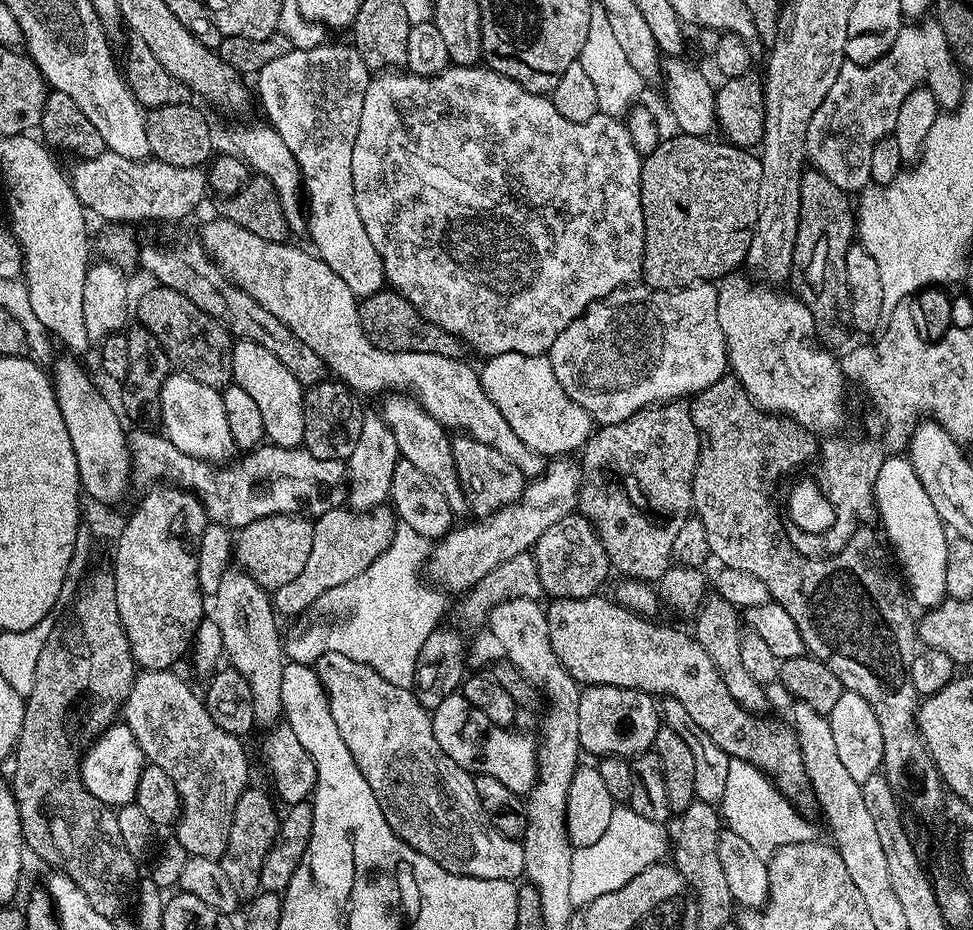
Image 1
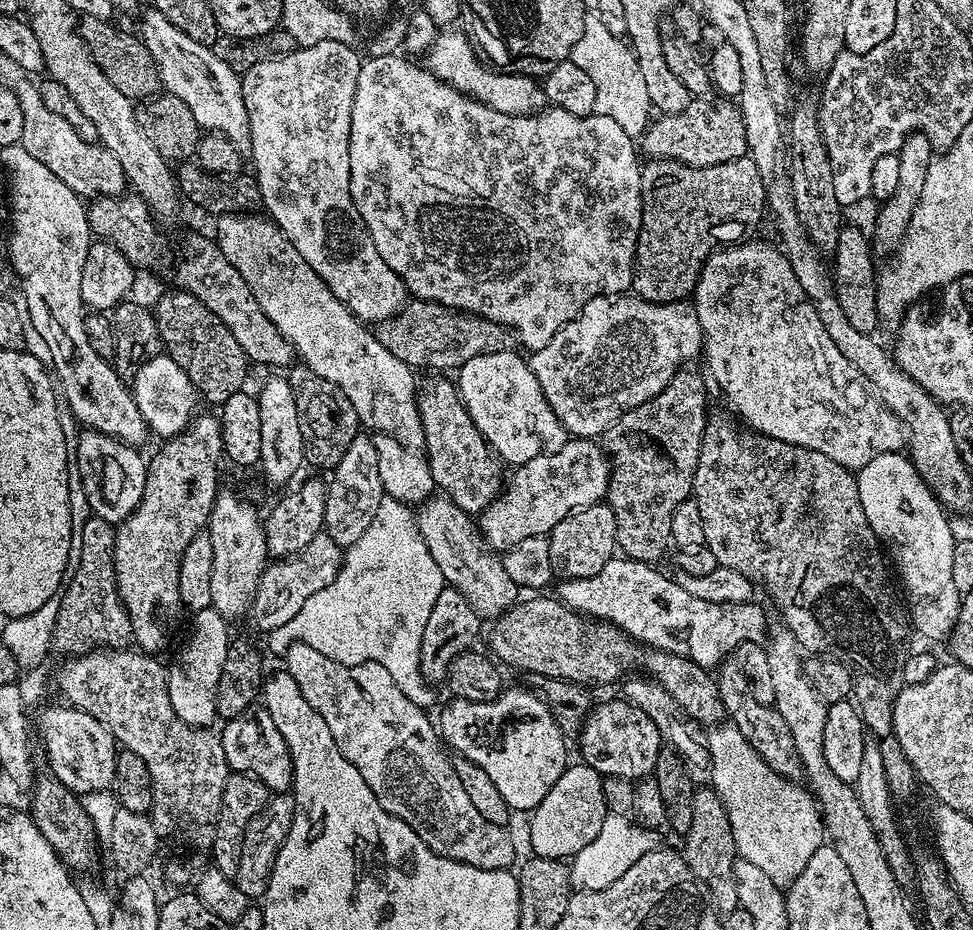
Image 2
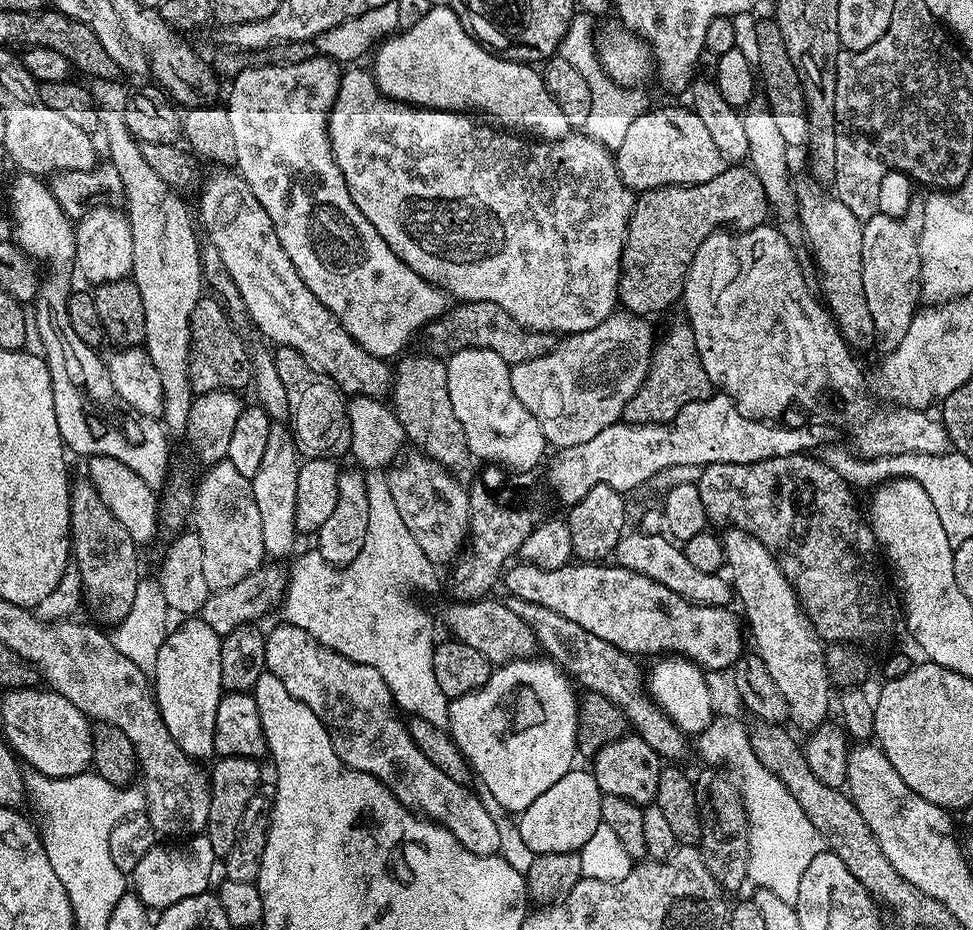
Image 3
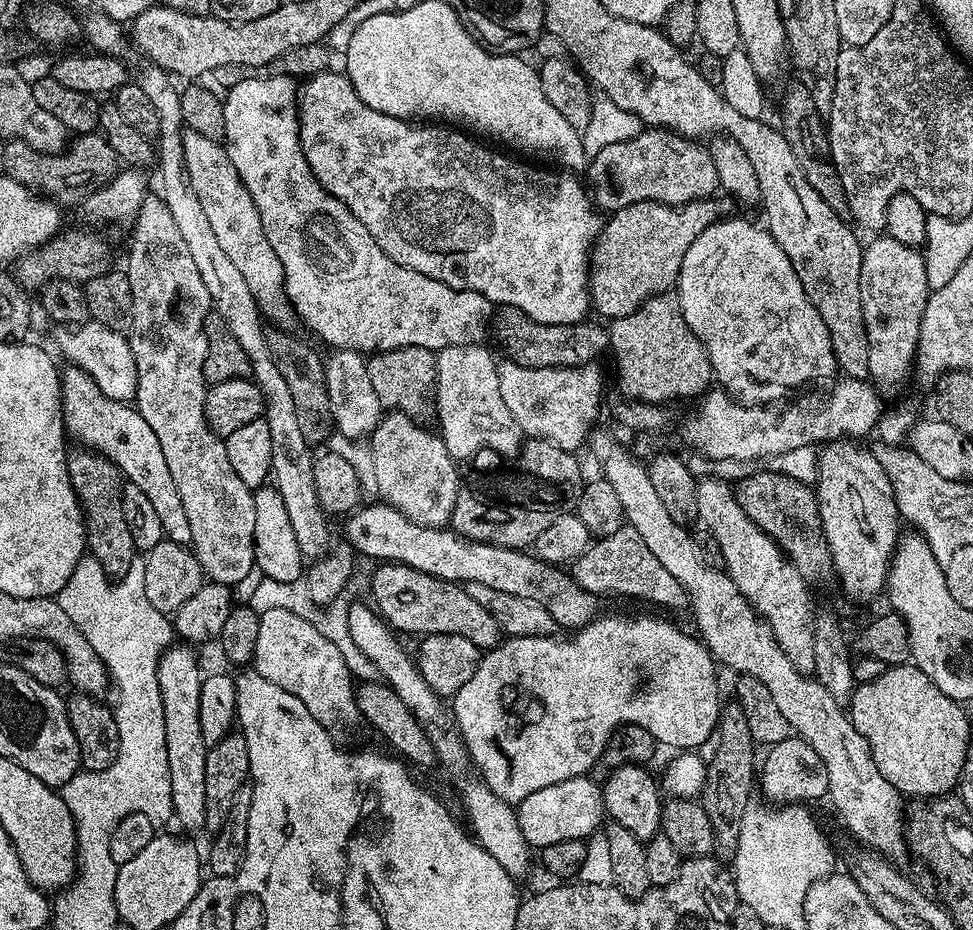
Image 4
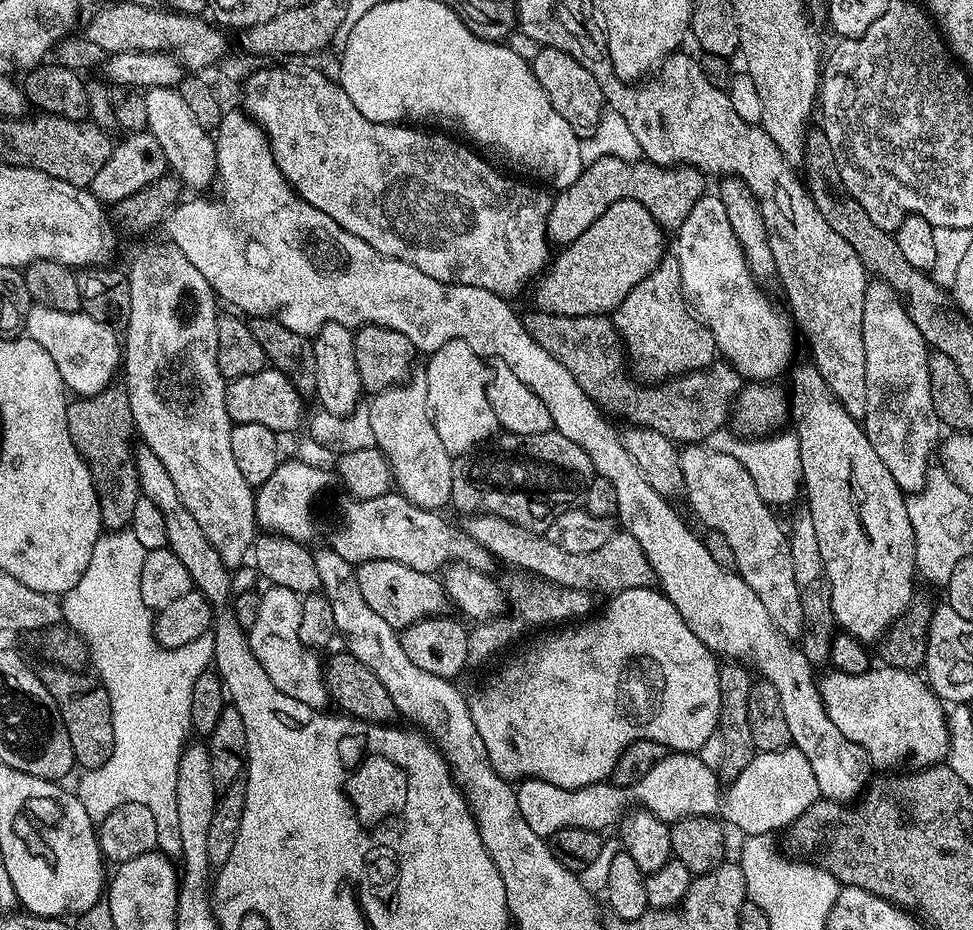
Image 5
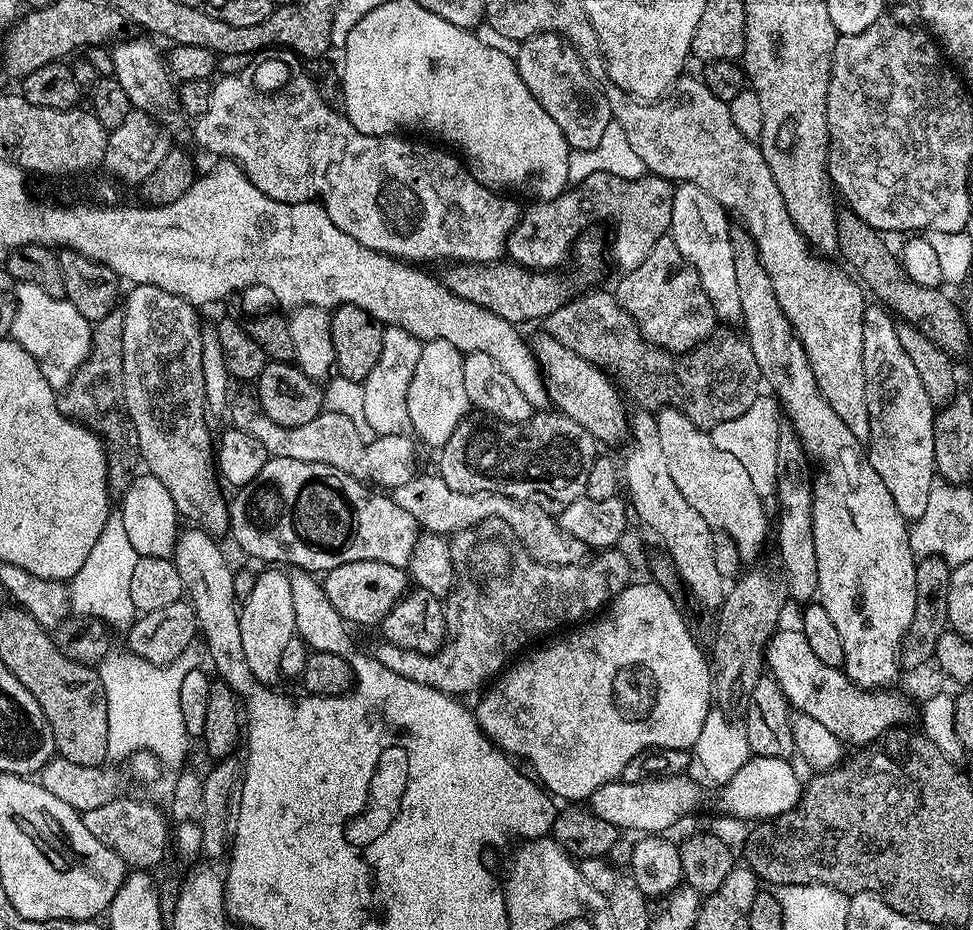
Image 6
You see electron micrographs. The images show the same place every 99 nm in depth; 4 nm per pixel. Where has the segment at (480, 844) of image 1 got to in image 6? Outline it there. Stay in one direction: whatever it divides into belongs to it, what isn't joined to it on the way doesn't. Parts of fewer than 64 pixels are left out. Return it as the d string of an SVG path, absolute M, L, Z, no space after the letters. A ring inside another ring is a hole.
M276 566L264 571L268 572L261 571L257 575L254 590L239 605L238 611L244 661L250 666L250 670L259 684L272 686L275 685L275 680L281 679L282 650L286 650L286 642L290 642L297 635L297 630L289 573Z

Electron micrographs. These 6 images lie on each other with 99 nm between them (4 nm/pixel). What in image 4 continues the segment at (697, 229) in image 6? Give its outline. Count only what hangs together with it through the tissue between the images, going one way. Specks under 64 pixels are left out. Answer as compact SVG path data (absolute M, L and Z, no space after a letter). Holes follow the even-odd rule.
M721 218L715 224L711 224L694 242L690 242L690 250L686 250L686 258L682 258L682 270L678 281L678 299L680 309L686 318L686 326L694 330L694 334L702 342L702 346L708 351L713 377L724 384L736 380L739 376L749 376L760 384L777 384L780 388L796 388L799 384L808 384L811 380L824 380L827 376L835 377L838 369L834 356L834 346L830 342L830 330L826 330L826 322L822 322L822 314L814 310L810 298L806 298L806 290L802 290L802 282L798 282L798 274L794 274L794 266L790 266L790 258L786 258L786 250L774 242L767 227L751 224L748 220L732 220L733 218Z

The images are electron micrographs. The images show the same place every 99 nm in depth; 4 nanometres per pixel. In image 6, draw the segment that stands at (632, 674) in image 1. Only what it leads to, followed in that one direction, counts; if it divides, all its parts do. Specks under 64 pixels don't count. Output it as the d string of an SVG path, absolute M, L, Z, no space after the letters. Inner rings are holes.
M346 562L346 566L338 566L326 573L322 580L326 598L349 625L372 624L379 625L381 620L390 614L390 610L398 601L403 600L410 588L410 576L407 571L398 566L390 566L390 562Z

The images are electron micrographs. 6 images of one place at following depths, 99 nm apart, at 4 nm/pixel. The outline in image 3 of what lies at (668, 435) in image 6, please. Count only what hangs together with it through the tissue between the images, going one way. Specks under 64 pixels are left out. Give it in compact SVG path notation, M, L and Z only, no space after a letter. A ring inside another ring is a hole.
M729 527L727 531L722 536L724 558L727 567L732 567L730 583L735 599L738 604L740 600L744 607L743 619L756 643L755 655L762 658L774 686L782 694L788 707L788 720L796 723L804 734L821 728L829 719L828 707L834 704L834 696L831 696L834 688L824 665L825 645L800 609L796 591L782 574L768 548L740 528Z

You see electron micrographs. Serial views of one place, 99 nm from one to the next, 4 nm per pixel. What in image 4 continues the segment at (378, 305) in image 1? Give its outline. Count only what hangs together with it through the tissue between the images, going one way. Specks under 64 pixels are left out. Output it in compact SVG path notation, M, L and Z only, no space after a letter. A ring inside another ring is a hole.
M501 307L494 316L496 340L504 347L503 355L523 368L579 368L582 364L599 361L600 355L609 347L605 325L543 324L534 322L522 310Z

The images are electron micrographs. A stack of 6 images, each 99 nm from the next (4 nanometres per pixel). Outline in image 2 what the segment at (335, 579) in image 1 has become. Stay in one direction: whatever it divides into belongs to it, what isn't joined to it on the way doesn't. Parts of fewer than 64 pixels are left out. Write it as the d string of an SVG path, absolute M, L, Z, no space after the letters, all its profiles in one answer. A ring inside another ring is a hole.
M319 532L301 552L286 556L269 563L260 575L252 604L248 608L247 619L252 620L256 628L261 628L264 634L269 634L293 619L306 598L311 598L318 590L330 586L335 580L342 563L342 549L330 538L327 532Z

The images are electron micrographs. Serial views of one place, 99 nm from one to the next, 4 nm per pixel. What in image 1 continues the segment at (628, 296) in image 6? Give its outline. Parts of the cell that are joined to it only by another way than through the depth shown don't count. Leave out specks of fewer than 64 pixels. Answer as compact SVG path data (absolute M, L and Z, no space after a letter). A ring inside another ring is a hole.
M683 399L669 400L666 404L657 404L650 408L644 408L641 412L636 412L630 418L626 418L617 424L605 424L597 427L582 449L579 457L580 465L580 495L578 497L578 512L596 527L596 532L600 536L602 546L608 555L608 563L613 569L621 572L621 577L638 580L641 582L659 582L662 574L671 568L674 563L672 551L674 550L674 538L678 538L678 530L690 518L693 511L692 506L692 479L696 473L696 463L700 457L700 435L692 421L692 409Z

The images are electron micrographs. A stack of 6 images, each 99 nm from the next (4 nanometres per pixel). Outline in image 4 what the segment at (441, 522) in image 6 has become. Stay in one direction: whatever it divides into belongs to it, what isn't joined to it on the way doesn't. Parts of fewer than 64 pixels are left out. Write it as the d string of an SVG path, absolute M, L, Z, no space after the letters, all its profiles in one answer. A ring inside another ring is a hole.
M630 526L614 530L614 534L599 537L577 560L570 565L570 575L582 590L597 598L603 596L634 596L638 600L649 600L666 608L685 607L686 593L678 578L658 562L650 552L650 546L642 542L642 534Z

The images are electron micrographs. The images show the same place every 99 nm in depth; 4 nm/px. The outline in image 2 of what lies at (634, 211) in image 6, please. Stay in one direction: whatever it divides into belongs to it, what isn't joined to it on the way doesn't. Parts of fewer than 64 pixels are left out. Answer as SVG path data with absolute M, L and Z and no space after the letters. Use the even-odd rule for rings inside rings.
M692 98L686 110L678 114L657 115L643 134L643 155L654 160L677 160L695 168L734 162L748 155L746 126L743 125L739 103L732 98L712 99Z

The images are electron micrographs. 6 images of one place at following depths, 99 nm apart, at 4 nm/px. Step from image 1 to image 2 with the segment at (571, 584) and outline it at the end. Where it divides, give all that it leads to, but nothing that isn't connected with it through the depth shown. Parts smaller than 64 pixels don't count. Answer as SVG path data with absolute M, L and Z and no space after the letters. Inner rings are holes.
M607 502L594 503L562 518L562 522L552 528L547 538L552 570L561 581L590 578L590 574L598 574L598 570L602 570L602 566L613 560L618 552L614 512Z

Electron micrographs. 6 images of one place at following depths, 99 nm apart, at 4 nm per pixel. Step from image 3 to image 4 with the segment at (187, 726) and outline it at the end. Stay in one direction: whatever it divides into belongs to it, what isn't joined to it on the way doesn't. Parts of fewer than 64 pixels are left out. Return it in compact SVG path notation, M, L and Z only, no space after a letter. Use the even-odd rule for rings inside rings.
M174 644L166 648L159 660L158 682L162 694L163 721L166 722L166 752L170 770L173 817L186 829L201 831L204 828L206 814L206 754L209 747L202 737L201 719L198 718L198 710L201 706L202 672L198 670L194 652L195 649L188 644Z

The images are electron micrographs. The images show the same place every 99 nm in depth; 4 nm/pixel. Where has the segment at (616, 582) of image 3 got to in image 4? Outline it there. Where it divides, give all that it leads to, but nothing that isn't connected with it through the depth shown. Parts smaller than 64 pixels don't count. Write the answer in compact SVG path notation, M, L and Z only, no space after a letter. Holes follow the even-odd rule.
M375 503L369 508L361 507L347 517L349 520L346 540L357 553L369 556L370 559L376 560L375 562L405 564L443 580L463 582L465 585L491 586L494 590L502 590L502 594L514 594L517 598L538 602L561 629L579 630L586 627L597 615L597 597L582 590L576 579L563 567L547 564L528 550L467 540L448 526L422 526L388 504Z

